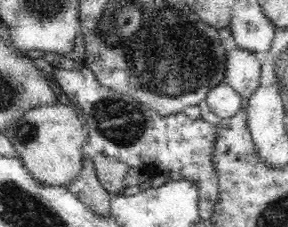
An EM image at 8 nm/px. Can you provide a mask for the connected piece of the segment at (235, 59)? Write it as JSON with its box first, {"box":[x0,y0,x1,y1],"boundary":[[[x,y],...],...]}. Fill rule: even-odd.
{"box":[224,49,262,100],"boundary":[[[247,49],[226,51],[224,81],[249,100],[260,83],[262,63],[262,56]]]}

